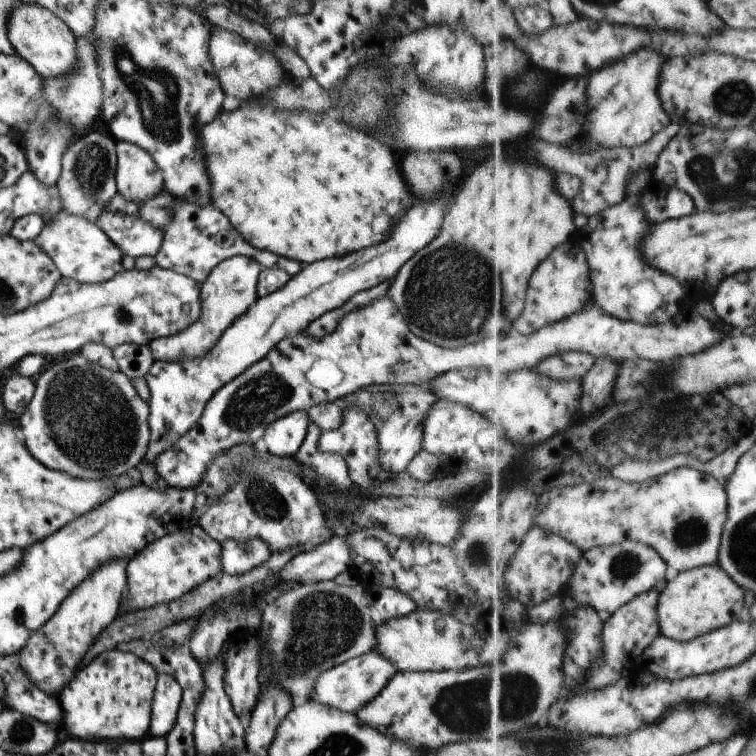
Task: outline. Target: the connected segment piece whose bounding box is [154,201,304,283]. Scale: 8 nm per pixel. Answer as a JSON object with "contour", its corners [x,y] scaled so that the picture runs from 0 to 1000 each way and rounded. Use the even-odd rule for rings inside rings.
{"contour":[[[234,266],[225,272],[225,280],[228,280],[228,294],[217,302],[214,328],[204,340],[206,351],[212,354],[233,358],[259,370],[259,373],[269,374],[284,352],[288,352],[295,344],[311,339],[333,341],[348,356],[369,354],[385,366],[392,365],[402,352],[392,344],[381,344],[376,339],[368,339],[353,331],[341,331],[336,325],[331,325],[320,315],[320,310],[312,307],[312,302],[304,296],[304,291],[280,270],[259,272],[259,270]]]}

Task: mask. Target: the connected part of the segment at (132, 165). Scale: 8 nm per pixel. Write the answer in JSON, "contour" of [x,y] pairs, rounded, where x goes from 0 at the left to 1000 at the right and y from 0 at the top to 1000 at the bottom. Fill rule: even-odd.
{"contour":[[[157,187],[153,206],[153,246],[167,267],[188,270],[216,253],[214,226],[196,201],[171,188]]]}

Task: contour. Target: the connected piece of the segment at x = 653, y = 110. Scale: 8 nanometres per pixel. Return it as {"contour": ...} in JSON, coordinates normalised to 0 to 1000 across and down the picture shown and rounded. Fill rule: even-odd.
{"contour":[[[847,66],[844,71],[839,69],[784,98],[780,119],[778,119],[780,148],[778,148],[775,177],[772,185],[762,190],[762,196],[786,198],[786,196],[804,193],[804,196],[841,197],[884,169],[884,164],[892,160],[873,127],[873,95],[878,85],[881,77],[873,74],[873,69]]]}

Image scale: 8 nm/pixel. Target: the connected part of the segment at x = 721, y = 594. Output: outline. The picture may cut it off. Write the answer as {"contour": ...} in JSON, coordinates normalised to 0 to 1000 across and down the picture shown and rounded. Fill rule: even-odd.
{"contour":[[[952,746],[905,755],[893,766],[886,766],[881,780],[876,784],[872,812],[877,839],[899,849],[913,849],[951,831],[963,828],[976,820],[981,807],[987,804],[988,783],[989,780],[979,775],[979,771],[974,770],[974,766],[968,765],[968,761],[963,759],[963,755]]]}

